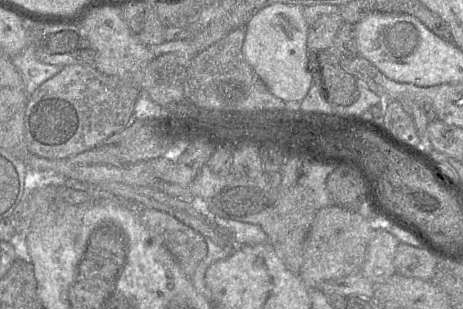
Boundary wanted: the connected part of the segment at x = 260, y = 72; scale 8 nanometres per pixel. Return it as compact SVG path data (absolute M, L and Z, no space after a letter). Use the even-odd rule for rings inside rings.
M270 4L255 13L245 25L242 53L267 89L283 101L300 102L312 85L307 68L308 25L303 15L306 6Z

